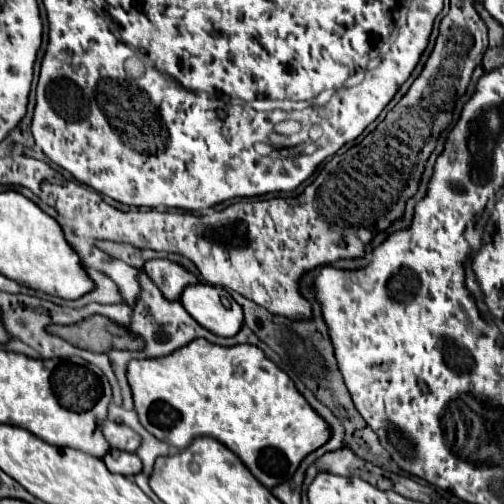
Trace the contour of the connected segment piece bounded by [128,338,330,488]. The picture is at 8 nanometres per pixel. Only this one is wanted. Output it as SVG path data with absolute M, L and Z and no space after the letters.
M196 338L174 354L154 360L132 360L128 364L128 382L134 394L138 418L152 436L176 446L178 450L186 448L198 436L216 438L230 448L266 488L274 488L290 480L300 462L330 438L330 426L296 390L288 374L252 344L218 346Z

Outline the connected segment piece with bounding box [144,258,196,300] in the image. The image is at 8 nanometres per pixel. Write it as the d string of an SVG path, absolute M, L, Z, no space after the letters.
M148 260L144 264L144 272L158 284L158 288L162 290L162 294L168 300L176 300L180 298L182 290L188 284L196 282L196 276L186 270L184 266L172 262L172 260Z

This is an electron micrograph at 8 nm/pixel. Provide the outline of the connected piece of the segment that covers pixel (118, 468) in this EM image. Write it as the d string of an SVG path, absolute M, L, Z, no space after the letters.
M110 450L104 458L104 464L110 472L122 474L122 476L136 476L142 470L142 462L136 454L132 452L122 452L122 450Z

